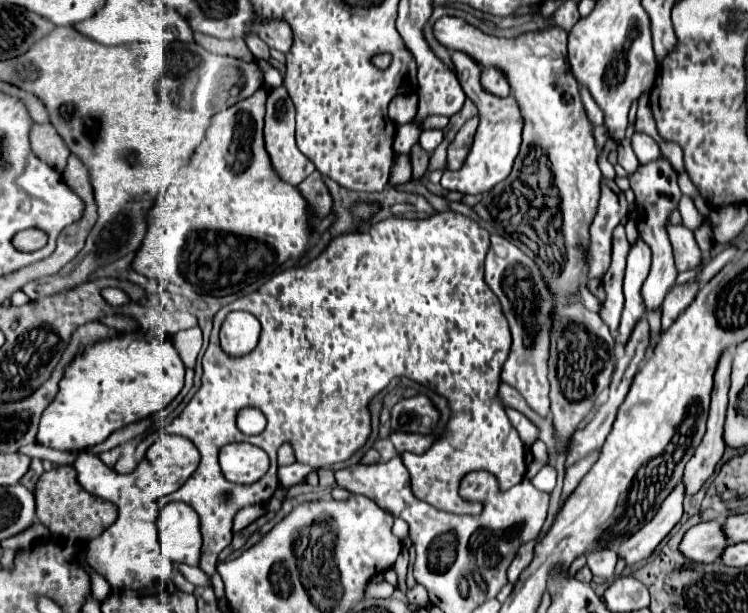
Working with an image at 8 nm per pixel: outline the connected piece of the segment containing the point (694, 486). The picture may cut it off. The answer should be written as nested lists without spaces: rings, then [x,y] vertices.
[[[726,349],[726,353],[722,353],[716,373],[714,373],[714,389],[712,389],[712,405],[710,405],[710,417],[708,417],[708,431],[700,443],[700,447],[696,449],[694,457],[688,461],[686,471],[684,471],[684,481],[686,481],[686,495],[696,495],[700,491],[700,487],[706,483],[706,479],[714,473],[718,461],[724,455],[724,441],[722,441],[722,425],[724,425],[724,417],[726,417],[726,403],[728,403],[728,387],[730,387],[730,363],[732,363],[732,353]]]

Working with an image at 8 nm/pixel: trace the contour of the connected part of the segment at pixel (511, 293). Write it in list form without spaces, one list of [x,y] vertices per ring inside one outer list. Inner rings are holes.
[[[500,235],[490,237],[490,251],[486,255],[484,265],[484,281],[494,291],[494,295],[500,299],[504,315],[510,323],[512,331],[512,351],[502,367],[500,379],[512,387],[516,387],[522,397],[528,401],[528,405],[538,411],[540,415],[550,413],[550,399],[548,399],[548,347],[550,347],[550,311],[554,307],[554,301],[540,277],[536,273],[538,267],[534,261],[530,261],[516,245],[508,243]]]

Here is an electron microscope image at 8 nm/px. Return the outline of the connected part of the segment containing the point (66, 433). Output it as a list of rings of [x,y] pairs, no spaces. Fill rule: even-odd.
[[[124,333],[114,339],[94,343],[68,365],[60,381],[60,391],[56,399],[42,413],[36,441],[40,445],[58,451],[70,451],[70,453],[86,451],[88,447],[102,443],[110,433],[134,421],[140,421],[152,413],[158,413],[180,393],[182,387],[184,387],[184,365],[170,341],[162,339],[154,341],[154,339],[144,339],[142,335],[136,333]]]

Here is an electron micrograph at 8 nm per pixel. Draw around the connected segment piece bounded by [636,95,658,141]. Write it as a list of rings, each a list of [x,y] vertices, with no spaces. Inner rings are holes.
[[[642,95],[640,101],[638,101],[636,131],[644,131],[644,133],[648,133],[648,135],[656,141],[658,131],[656,131],[656,125],[654,125],[654,117],[652,117],[652,113],[650,113],[650,103],[648,103],[648,99],[646,99],[644,95]]]

